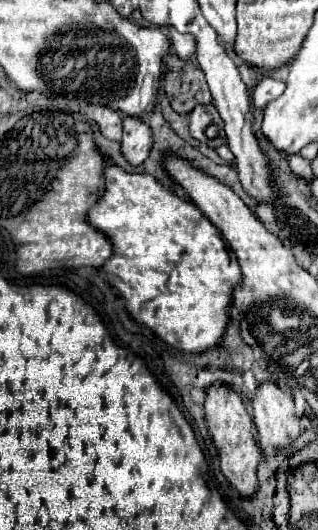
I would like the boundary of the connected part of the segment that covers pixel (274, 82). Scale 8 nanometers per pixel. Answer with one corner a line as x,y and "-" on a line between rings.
263,76
263,80
257,84
255,92
253,92
253,104
257,108
265,108
267,102
273,102
275,98
279,98
285,90
285,84
273,76

